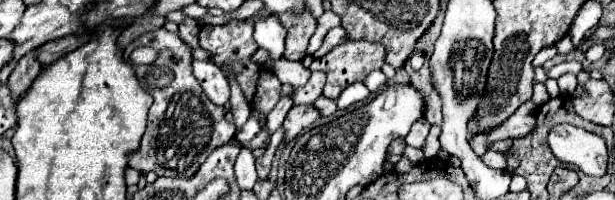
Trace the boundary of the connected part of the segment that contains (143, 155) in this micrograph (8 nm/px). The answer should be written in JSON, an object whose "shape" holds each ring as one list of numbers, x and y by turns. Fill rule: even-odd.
{"shape":[[166,29,144,33,130,43,124,51,124,59,128,59,130,51,140,45,158,51,152,65,134,65,140,85,154,95,154,103,148,113,148,129,140,141,140,149,128,155,128,163,144,173,154,169,158,175,188,179,218,145,224,145,234,137,234,117,226,107,214,105,204,95,204,89,192,73,192,47,186,45,178,33,168,33]]}

